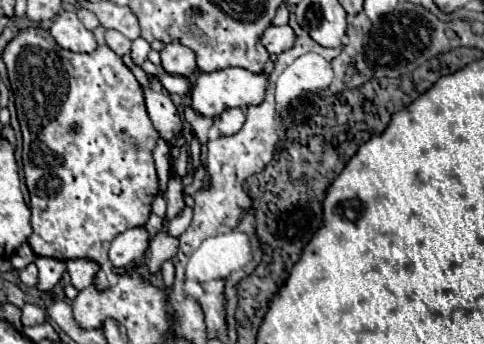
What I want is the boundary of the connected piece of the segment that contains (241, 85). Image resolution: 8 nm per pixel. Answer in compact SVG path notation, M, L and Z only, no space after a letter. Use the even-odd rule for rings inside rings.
M228 67L212 73L200 73L194 87L192 87L192 107L204 117L218 117L224 109L230 107L250 107L260 105L264 101L268 87L268 75L266 73L252 73L240 67Z

